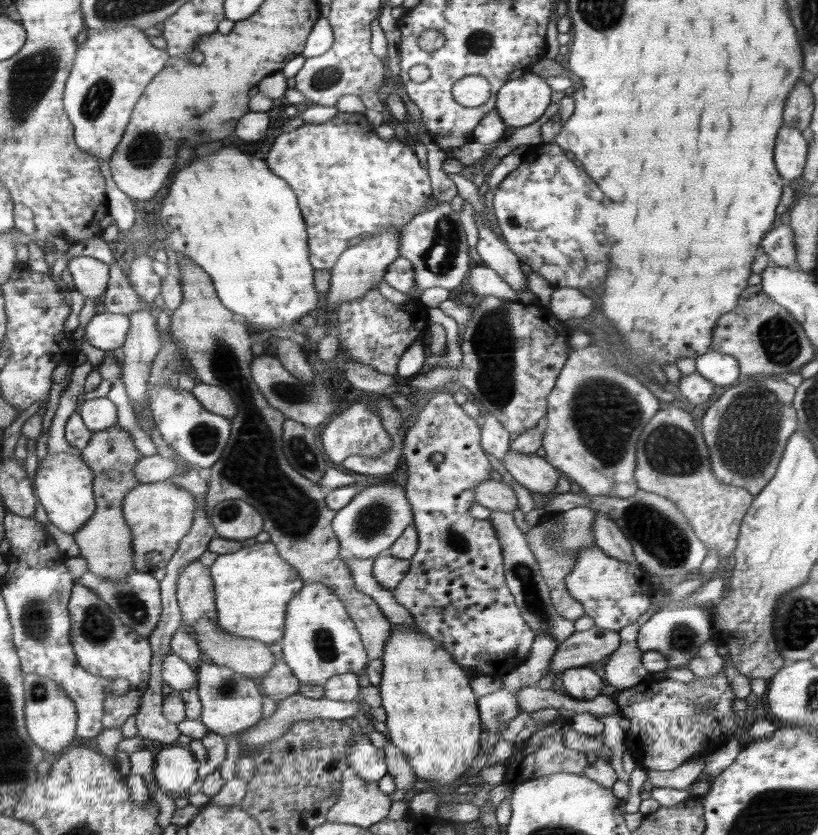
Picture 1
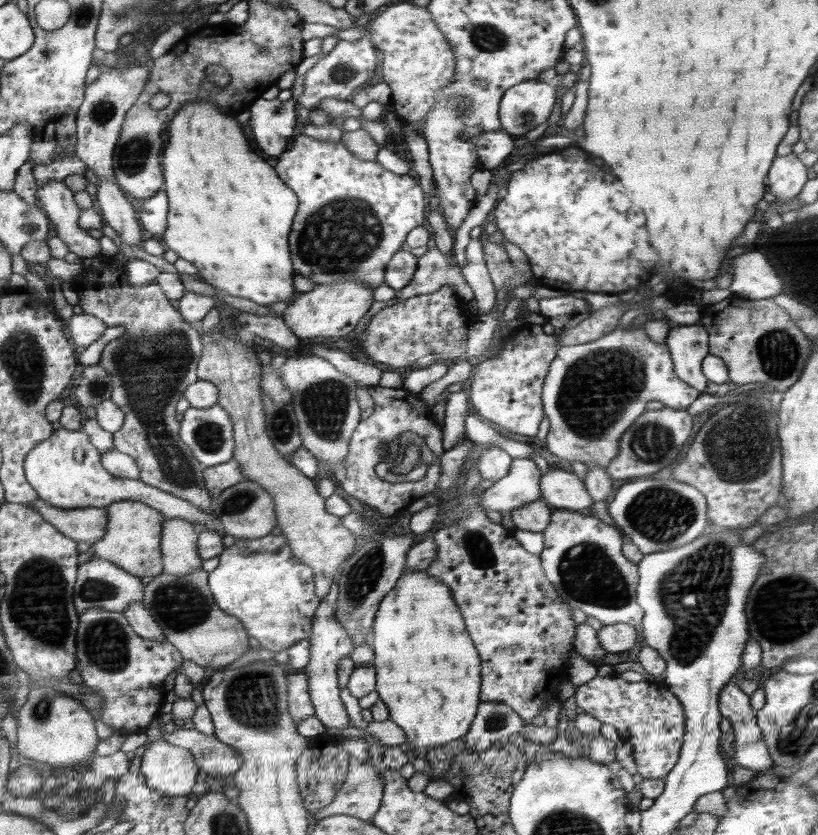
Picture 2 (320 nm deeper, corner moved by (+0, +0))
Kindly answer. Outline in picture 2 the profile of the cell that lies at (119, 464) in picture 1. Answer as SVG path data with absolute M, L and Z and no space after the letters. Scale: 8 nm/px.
M38 497L28 504L55 526L64 536L77 543L96 544L107 532L106 507L61 509Z

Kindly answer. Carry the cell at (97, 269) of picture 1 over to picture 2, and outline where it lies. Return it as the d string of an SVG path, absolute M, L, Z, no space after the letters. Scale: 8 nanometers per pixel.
M51 180L43 184L43 187L37 187L37 204L70 252L81 258L101 254L99 240L79 228L80 209L76 205L73 192L64 182Z

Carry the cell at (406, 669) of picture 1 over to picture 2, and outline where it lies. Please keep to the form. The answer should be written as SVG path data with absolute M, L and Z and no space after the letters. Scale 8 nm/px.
M420 570L420 572L408 572L408 574L403 574L396 582L394 589L390 590L390 592L382 598L378 611L374 616L372 650L374 651L375 657L372 664L377 674L375 692L377 692L381 700L386 703L389 710L389 718L398 724L406 733L406 741L410 742L410 744L423 755L426 754L430 747L438 747L441 744L463 738L470 730L471 724L478 714L479 704L481 703L480 698L478 698L478 696L480 696L481 684L481 660L475 644L472 642L471 636L466 630L463 614L456 605L457 602L453 599L446 584L442 584L442 582L438 582L436 578L428 576L425 570Z

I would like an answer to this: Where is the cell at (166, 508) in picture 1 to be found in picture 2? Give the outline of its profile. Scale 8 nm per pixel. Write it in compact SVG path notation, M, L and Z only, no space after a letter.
M122 500L107 507L107 532L91 545L88 556L120 566L136 577L156 577L163 574L162 532L166 516L158 508L140 501Z

